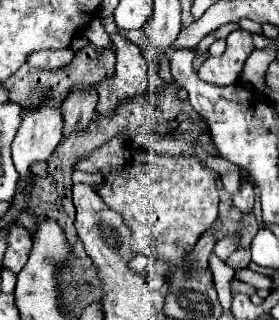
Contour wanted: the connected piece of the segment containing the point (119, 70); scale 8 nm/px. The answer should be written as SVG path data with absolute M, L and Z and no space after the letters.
M114 30L110 32L110 40L116 46L116 70L112 78L104 78L98 86L98 106L100 114L110 114L120 100L142 94L148 86L148 66L140 48Z

